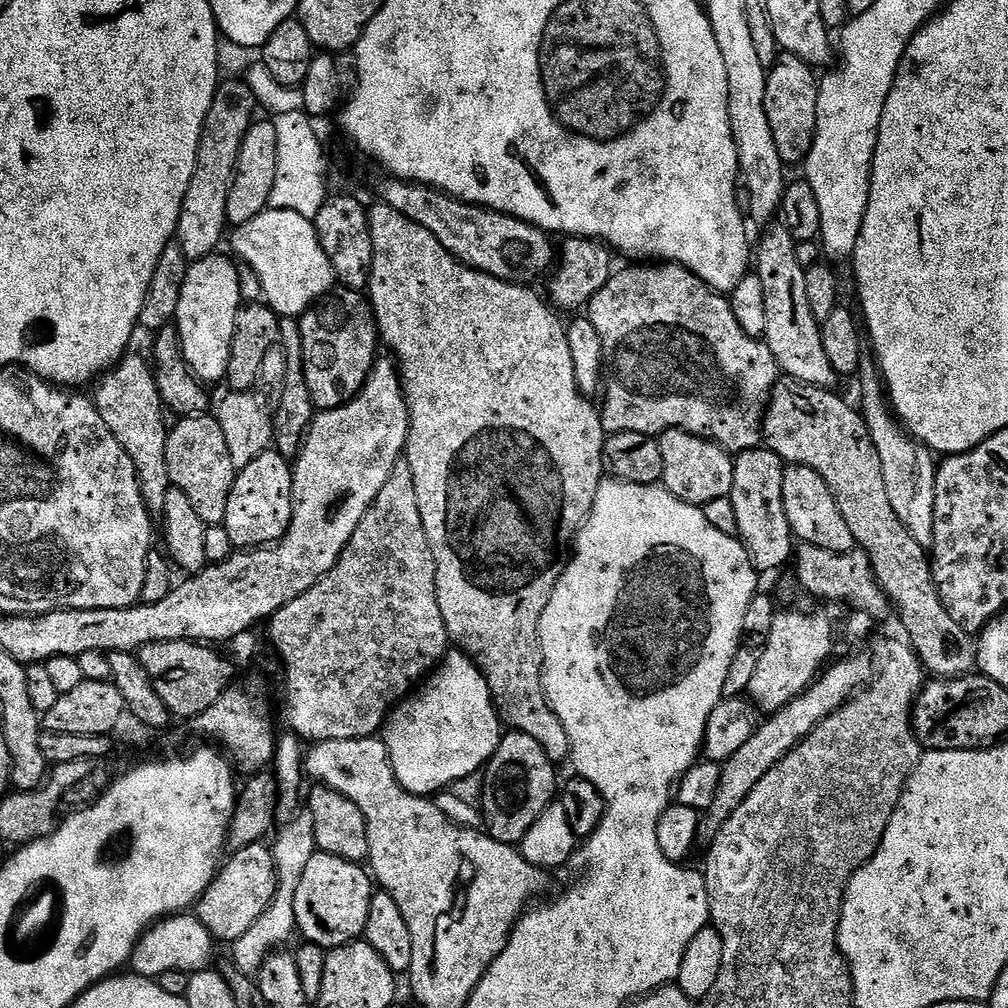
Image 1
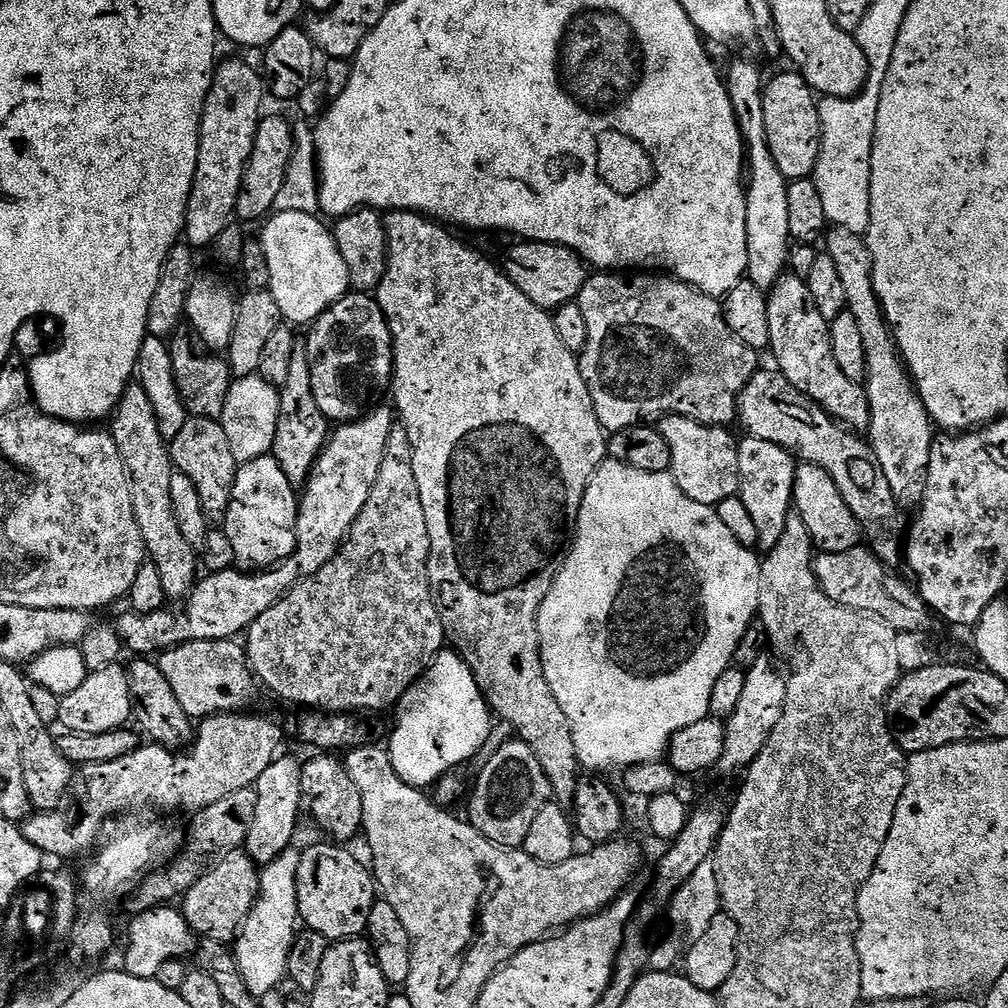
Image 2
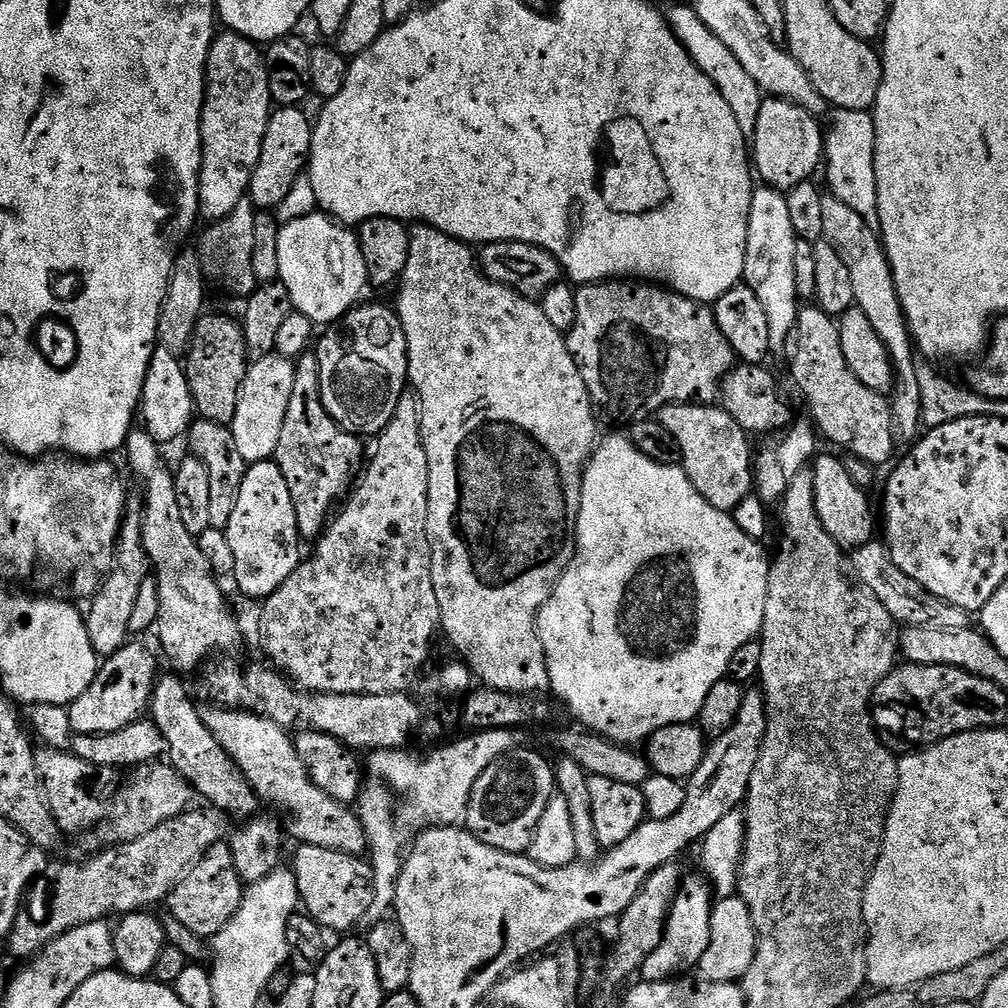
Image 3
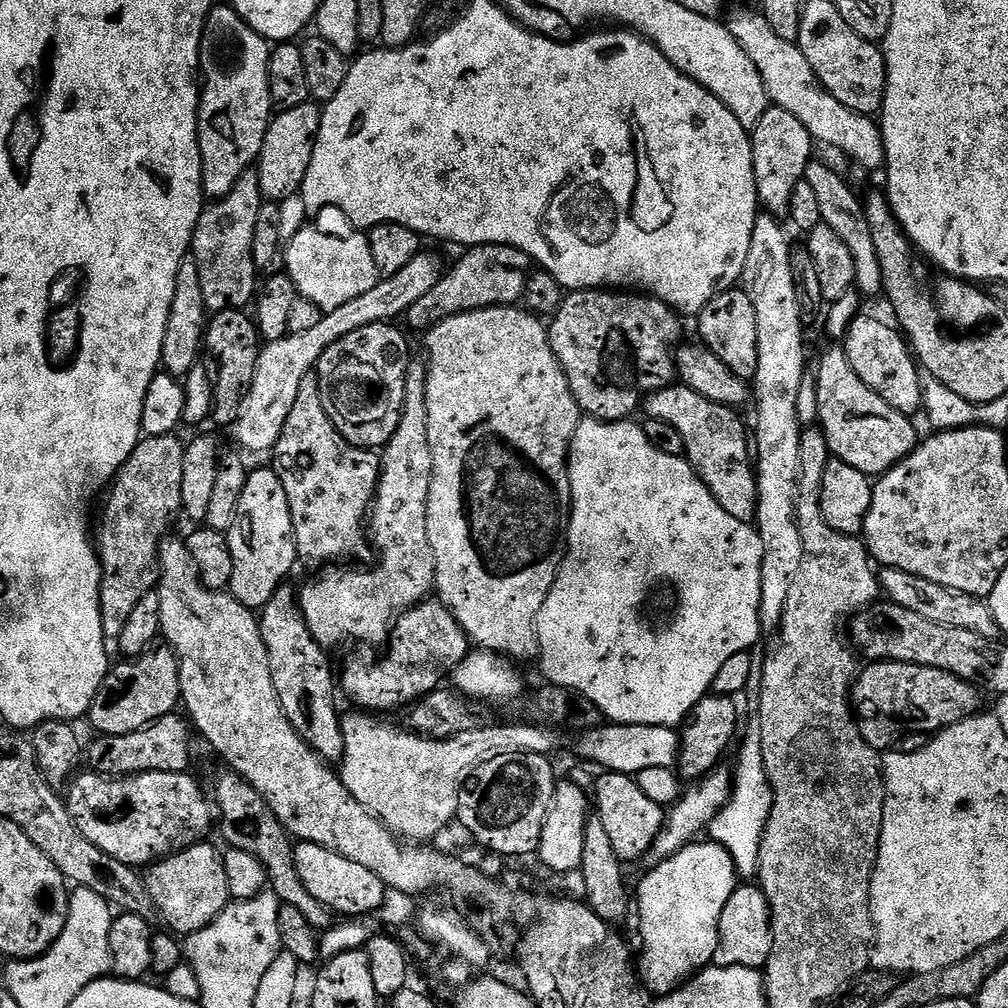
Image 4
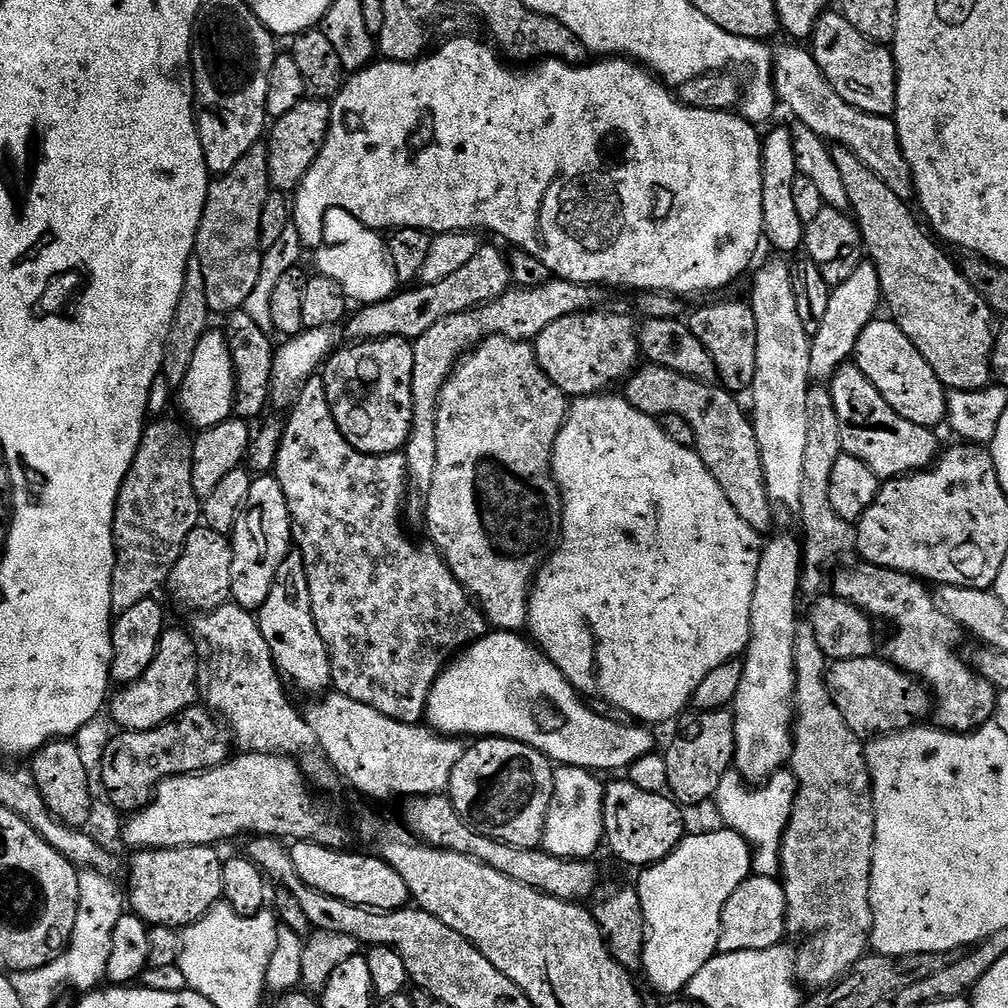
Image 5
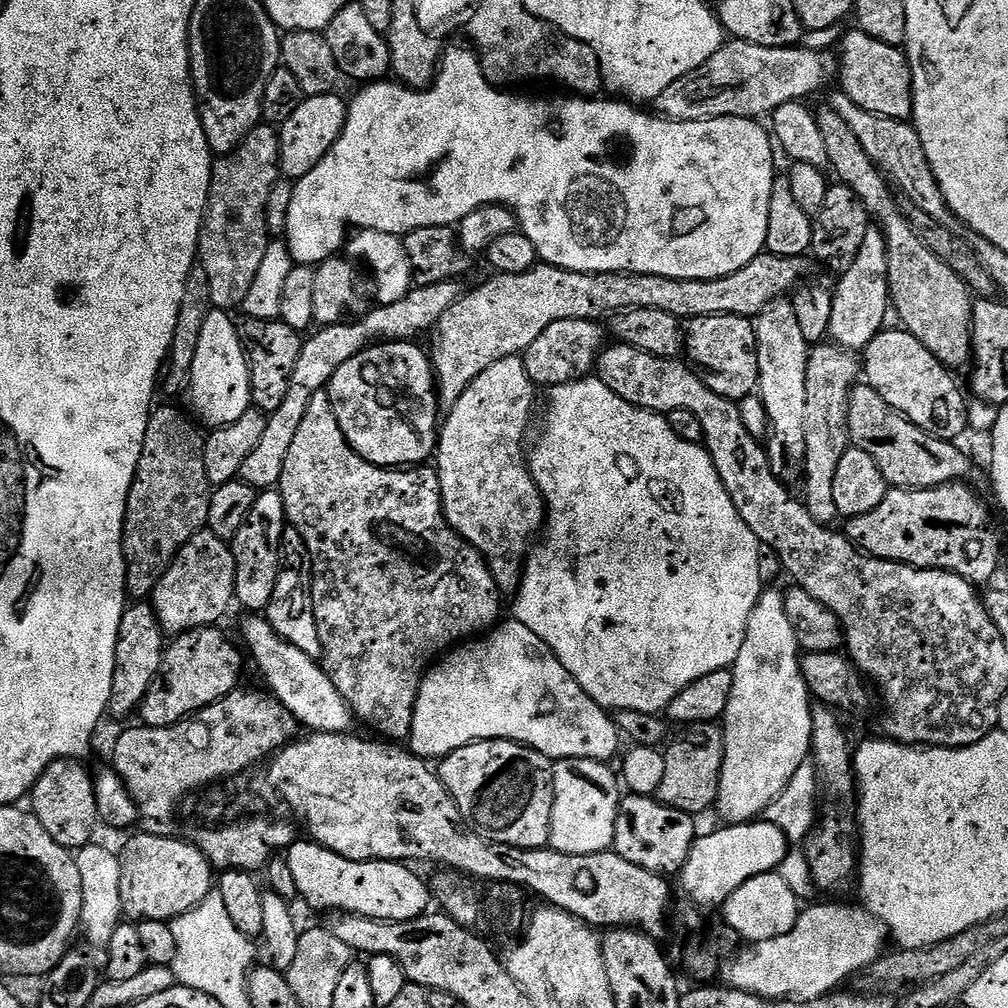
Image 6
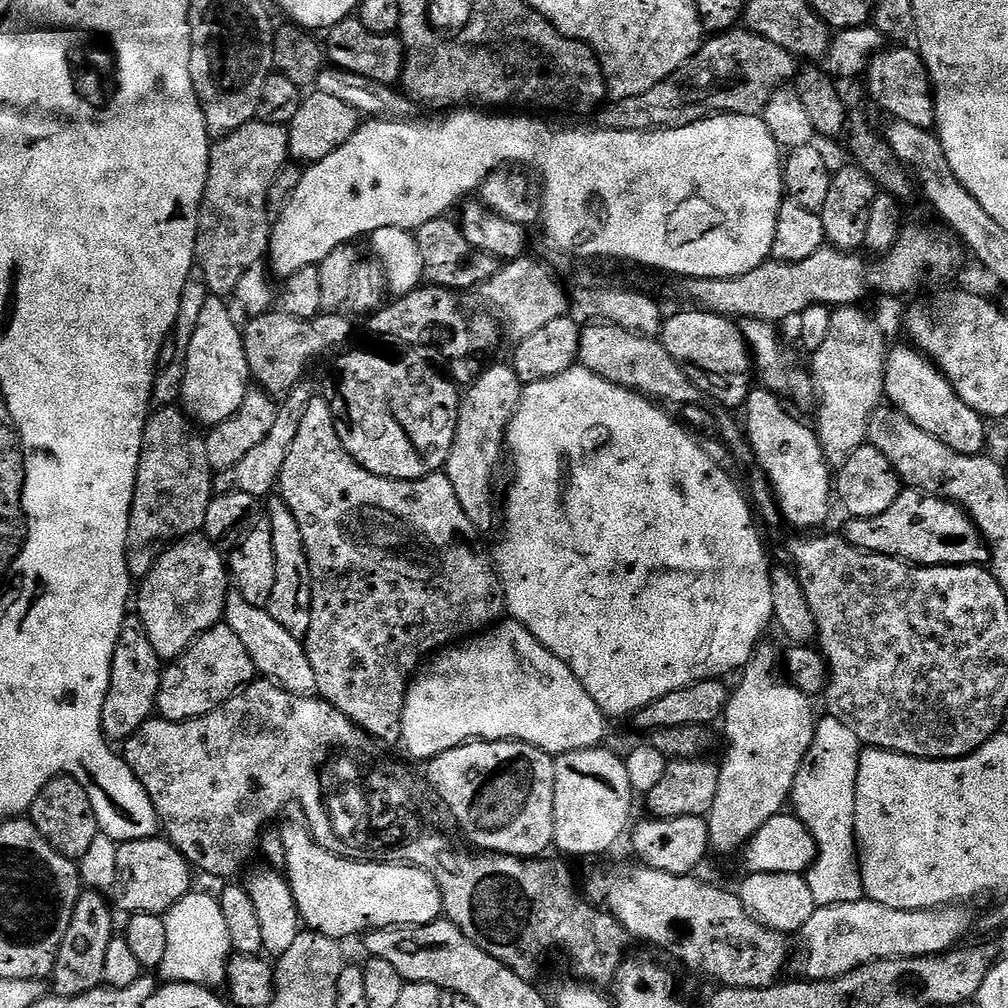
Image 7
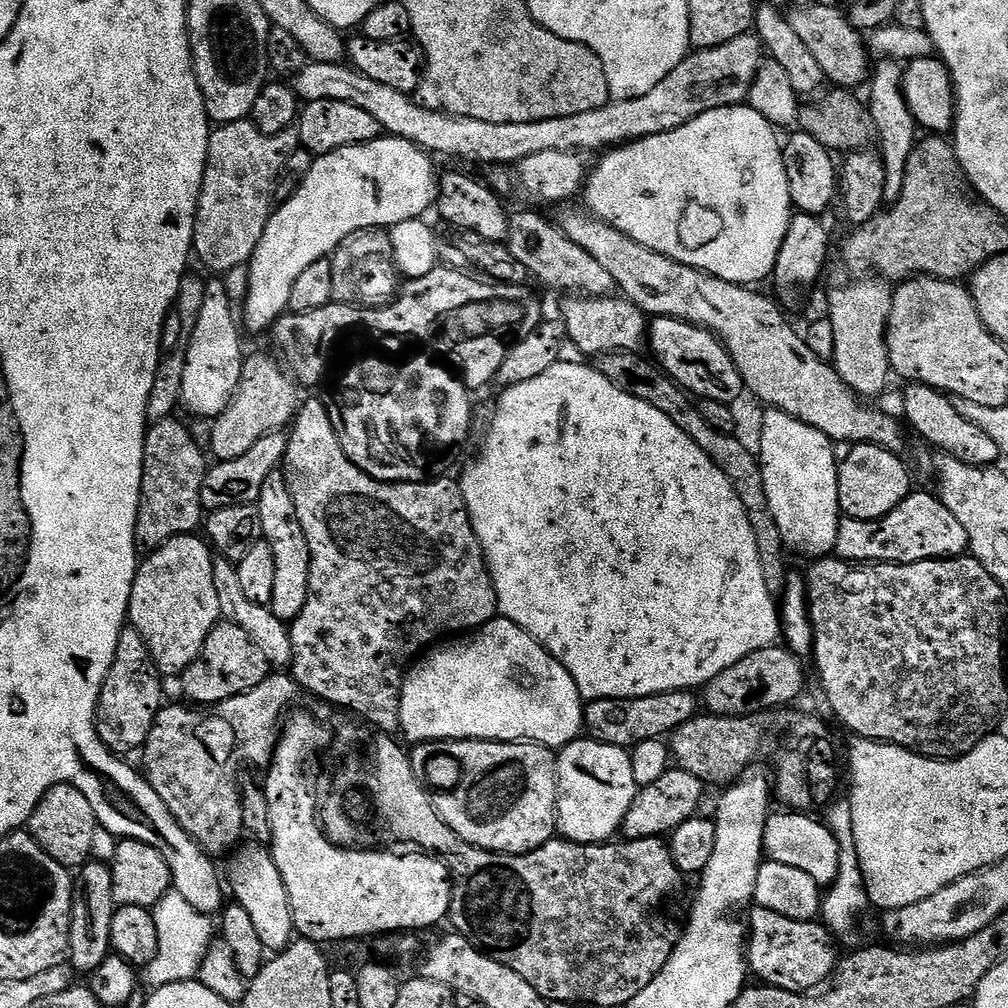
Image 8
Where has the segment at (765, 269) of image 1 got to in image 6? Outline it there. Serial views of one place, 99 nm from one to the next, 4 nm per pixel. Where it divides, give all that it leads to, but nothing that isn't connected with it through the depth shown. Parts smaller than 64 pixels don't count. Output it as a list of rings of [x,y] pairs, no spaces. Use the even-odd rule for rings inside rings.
[[[864,382],[857,383],[848,400],[848,439],[851,447],[866,450],[866,454],[878,462],[878,470],[882,470],[892,488],[937,488],[963,481],[972,468],[967,454],[956,448],[960,446],[926,434],[926,430],[914,426],[914,422],[890,407]]]

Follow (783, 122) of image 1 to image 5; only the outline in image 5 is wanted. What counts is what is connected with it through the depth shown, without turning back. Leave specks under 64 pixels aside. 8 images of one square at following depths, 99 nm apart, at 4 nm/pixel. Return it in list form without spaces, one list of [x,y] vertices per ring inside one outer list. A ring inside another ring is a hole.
[[[787,127],[776,128],[762,140],[762,222],[763,239],[777,248],[777,253],[800,252],[804,246],[804,223],[798,218],[794,203],[794,182],[797,178],[794,138]]]

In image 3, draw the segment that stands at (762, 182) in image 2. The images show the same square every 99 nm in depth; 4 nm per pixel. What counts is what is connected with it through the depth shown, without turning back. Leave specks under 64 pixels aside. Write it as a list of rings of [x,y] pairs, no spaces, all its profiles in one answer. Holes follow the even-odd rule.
[[[767,186],[757,187],[750,202],[743,283],[747,284],[750,290],[754,290],[754,294],[758,294],[758,302],[762,302],[766,322],[770,322],[770,342],[776,350],[784,343],[789,343],[796,330],[796,315],[802,307],[794,282],[796,242],[796,231],[790,223],[790,210],[786,207],[785,193]]]

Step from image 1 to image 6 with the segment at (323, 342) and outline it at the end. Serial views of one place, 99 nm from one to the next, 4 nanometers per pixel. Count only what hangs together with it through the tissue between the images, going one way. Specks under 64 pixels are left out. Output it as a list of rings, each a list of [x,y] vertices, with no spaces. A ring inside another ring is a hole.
[[[394,340],[391,342],[377,342],[364,348],[354,358],[342,362],[334,374],[334,378],[328,383],[326,389],[330,402],[334,406],[334,414],[338,418],[338,426],[342,426],[342,434],[346,434],[348,445],[356,451],[366,462],[370,462],[379,468],[407,469],[409,466],[420,466],[433,459],[436,442],[438,439],[438,416],[436,420],[436,408],[438,409],[438,397],[436,395],[436,373],[432,370],[432,362],[427,351],[419,348],[419,343],[406,340]]]

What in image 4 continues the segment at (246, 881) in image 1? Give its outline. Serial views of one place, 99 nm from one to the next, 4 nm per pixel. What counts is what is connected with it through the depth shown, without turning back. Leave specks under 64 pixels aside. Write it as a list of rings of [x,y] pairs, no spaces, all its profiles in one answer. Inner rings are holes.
[[[204,843],[189,844],[157,859],[144,876],[144,885],[148,888],[150,898],[154,898],[154,906],[160,911],[161,921],[176,934],[184,928],[201,932],[230,903],[226,866],[223,865],[221,849]]]

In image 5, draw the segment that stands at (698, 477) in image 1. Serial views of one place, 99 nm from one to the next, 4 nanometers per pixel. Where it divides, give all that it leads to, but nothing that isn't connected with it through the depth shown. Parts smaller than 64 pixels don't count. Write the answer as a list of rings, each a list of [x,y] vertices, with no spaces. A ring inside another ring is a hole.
[[[650,363],[637,367],[628,377],[623,388],[622,395],[630,402],[630,406],[634,406],[640,412],[645,412],[648,416],[659,418],[666,414],[682,414],[686,418],[686,422],[690,422],[690,426],[694,426],[696,453],[702,458],[706,470],[710,470],[710,474],[714,474],[718,486],[722,486],[722,494],[726,494],[726,498],[730,498],[734,510],[738,510],[738,514],[742,514],[742,522],[750,522],[750,526],[755,532],[764,534],[769,531],[767,528],[772,524],[774,505],[768,496],[766,482],[762,474],[762,454],[758,454],[758,438],[754,434],[754,426],[749,413],[745,409],[744,412],[740,409],[740,404],[736,401],[739,399],[733,393],[723,386],[713,386],[702,380],[691,380],[674,370],[666,370],[662,366]]]

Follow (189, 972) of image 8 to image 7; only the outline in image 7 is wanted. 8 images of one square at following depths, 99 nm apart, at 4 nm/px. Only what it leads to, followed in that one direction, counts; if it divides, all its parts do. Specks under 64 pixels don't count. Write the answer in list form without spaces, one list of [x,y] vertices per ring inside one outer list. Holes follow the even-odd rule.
[[[193,890],[164,915],[166,926],[166,958],[162,958],[158,972],[165,981],[174,984],[199,984],[209,990],[223,985],[228,978],[228,957],[234,949],[230,930],[226,928],[222,906],[215,895]]]

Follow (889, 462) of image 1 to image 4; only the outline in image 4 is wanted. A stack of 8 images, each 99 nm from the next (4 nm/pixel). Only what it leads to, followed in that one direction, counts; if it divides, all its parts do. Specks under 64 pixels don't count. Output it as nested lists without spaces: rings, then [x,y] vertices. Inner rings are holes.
[[[809,163],[804,171],[804,180],[810,182],[815,196],[818,198],[818,207],[822,214],[820,223],[830,226],[854,258],[854,274],[856,275],[855,287],[861,297],[880,296],[884,290],[882,280],[882,266],[878,266],[878,253],[874,250],[874,238],[870,234],[870,222],[866,222],[863,203],[852,193],[852,188],[828,164]]]

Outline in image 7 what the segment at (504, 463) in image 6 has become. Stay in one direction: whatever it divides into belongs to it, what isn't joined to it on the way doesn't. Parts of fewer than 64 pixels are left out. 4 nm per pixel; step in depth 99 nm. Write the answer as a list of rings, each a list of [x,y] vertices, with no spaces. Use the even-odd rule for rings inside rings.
[[[507,363],[496,364],[493,368],[485,367],[471,384],[467,385],[460,401],[458,414],[458,430],[454,434],[454,446],[450,446],[450,458],[446,465],[446,475],[450,478],[450,486],[454,486],[454,494],[458,494],[458,502],[462,502],[462,510],[466,510],[466,518],[481,533],[488,532],[492,523],[498,520],[498,500],[492,497],[492,483],[496,480],[496,471],[500,468],[500,459],[506,456],[506,437],[508,423],[520,405],[522,385],[518,374]]]

